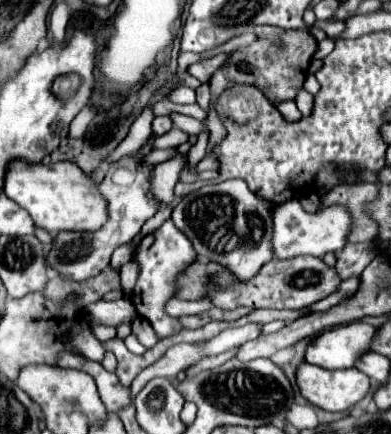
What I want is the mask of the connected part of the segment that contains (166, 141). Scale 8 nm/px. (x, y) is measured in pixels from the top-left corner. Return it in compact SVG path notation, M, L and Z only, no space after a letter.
M173 128L173 130L169 130L167 134L163 134L163 136L159 136L159 138L155 140L155 148L181 146L181 144L185 144L185 142L189 142L189 134L183 132L183 130L179 130L179 128Z

